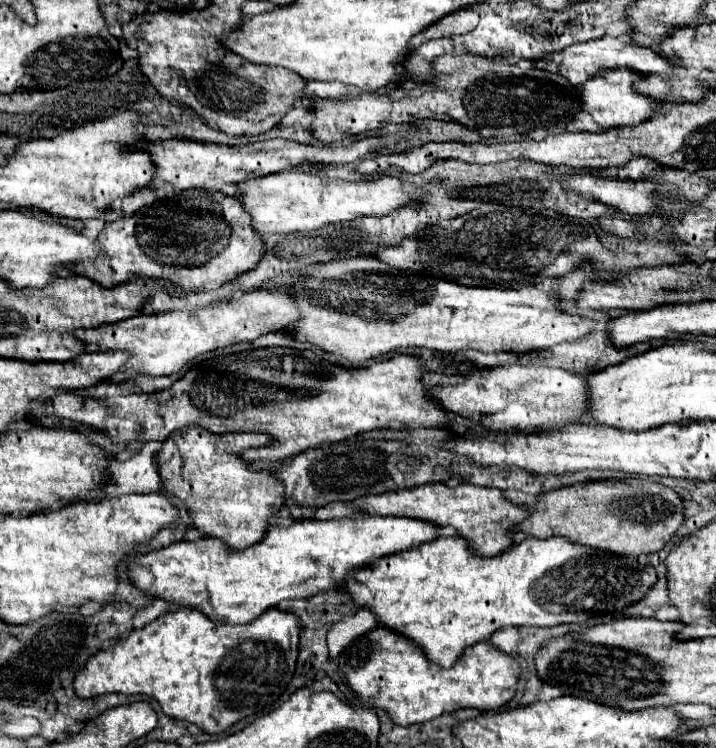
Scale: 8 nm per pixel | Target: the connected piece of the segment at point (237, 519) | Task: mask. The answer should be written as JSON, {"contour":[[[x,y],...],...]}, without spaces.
{"contour":[[[186,426],[182,430],[172,432],[158,452],[160,462],[160,478],[166,494],[178,496],[184,502],[184,508],[192,516],[192,526],[196,526],[200,532],[206,532],[208,536],[216,536],[224,540],[230,548],[246,548],[262,542],[268,518],[278,514],[282,506],[286,504],[286,492],[284,484],[278,476],[270,472],[258,472],[250,470],[250,460],[242,456],[244,450],[250,448],[262,448],[272,444],[274,438],[262,432],[246,432],[246,434],[212,434],[200,426]]]}

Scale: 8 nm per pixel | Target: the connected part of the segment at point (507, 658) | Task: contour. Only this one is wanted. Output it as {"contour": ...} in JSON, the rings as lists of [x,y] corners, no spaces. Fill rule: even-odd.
{"contour":[[[376,626],[374,630],[354,638],[340,654],[340,670],[364,704],[384,708],[390,714],[390,718],[400,726],[422,724],[436,716],[456,712],[460,708],[480,708],[480,710],[500,708],[514,698],[520,680],[520,664],[510,654],[502,652],[490,642],[476,644],[474,648],[470,648],[470,652],[466,652],[466,656],[462,656],[462,660],[458,660],[458,664],[454,664],[454,668],[446,670],[428,660],[428,656],[412,640],[386,626]]]}

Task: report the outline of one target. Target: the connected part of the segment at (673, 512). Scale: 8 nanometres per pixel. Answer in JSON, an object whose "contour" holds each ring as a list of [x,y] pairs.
{"contour":[[[648,478],[598,480],[570,484],[542,494],[530,508],[530,520],[522,522],[522,532],[536,538],[564,536],[570,542],[586,544],[620,556],[654,554],[662,550],[684,524],[684,500],[672,488]]]}

